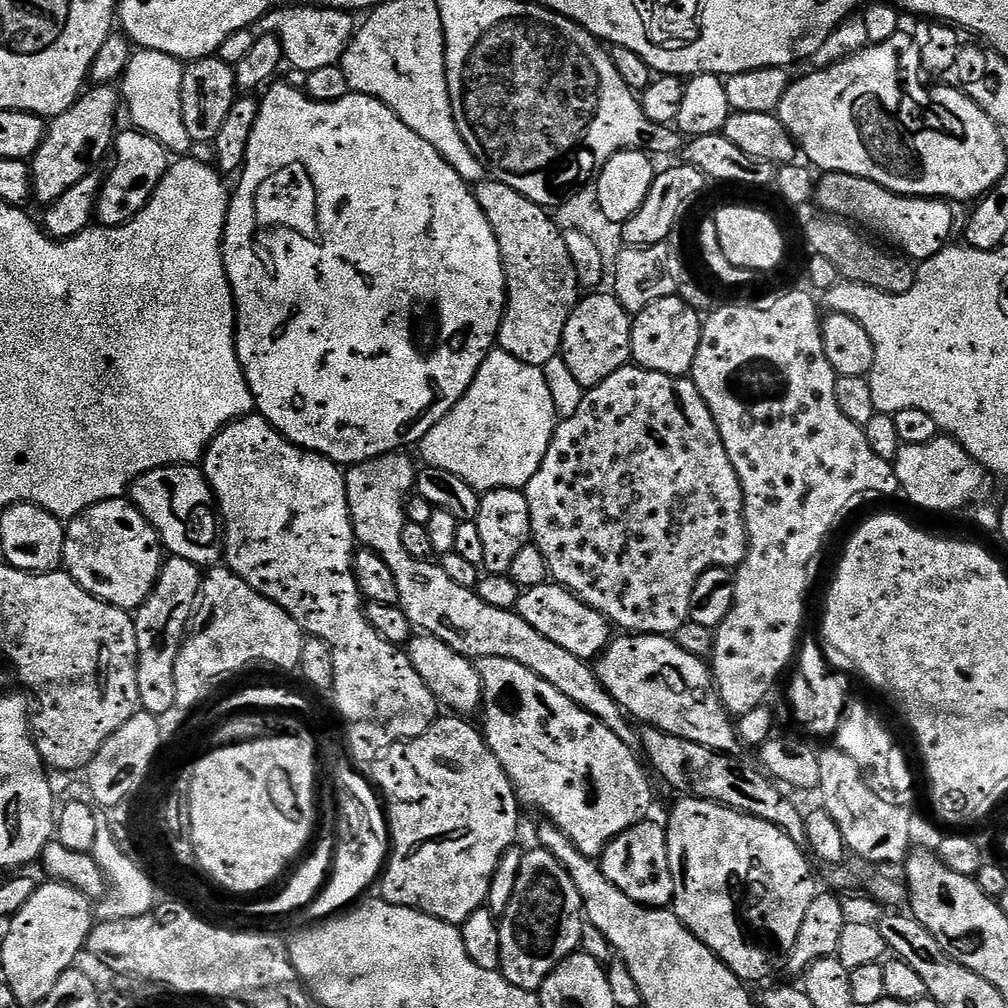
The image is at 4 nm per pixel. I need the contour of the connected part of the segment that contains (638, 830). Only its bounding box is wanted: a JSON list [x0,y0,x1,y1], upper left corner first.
[598,818,674,909]

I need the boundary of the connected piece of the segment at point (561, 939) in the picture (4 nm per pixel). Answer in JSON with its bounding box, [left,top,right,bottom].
[499,846,586,993]

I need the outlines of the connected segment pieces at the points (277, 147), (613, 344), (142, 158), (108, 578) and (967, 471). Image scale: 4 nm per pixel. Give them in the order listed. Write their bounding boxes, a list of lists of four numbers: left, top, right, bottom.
[[224,83,508,466],[560,290,632,390],[95,131,170,228],[63,499,165,608],[894,434,986,512]]

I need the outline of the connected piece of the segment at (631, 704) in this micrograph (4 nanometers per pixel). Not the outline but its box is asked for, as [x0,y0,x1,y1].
[594,634,738,753]

